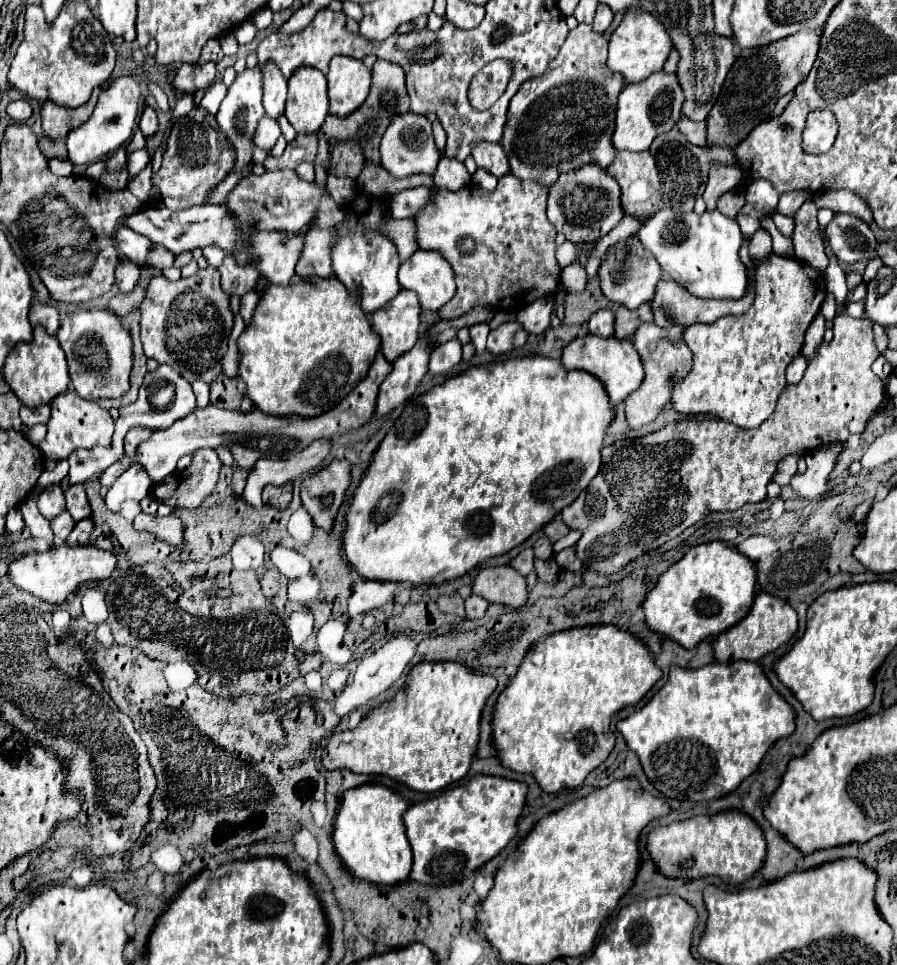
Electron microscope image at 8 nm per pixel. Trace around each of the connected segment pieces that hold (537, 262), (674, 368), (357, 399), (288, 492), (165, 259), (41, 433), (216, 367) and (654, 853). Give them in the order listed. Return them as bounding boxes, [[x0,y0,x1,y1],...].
[[414,174,562,320],[624,322,692,430],[100,352,392,488],[262,484,292,510],[148,246,174,268],[28,424,46,446],[140,266,234,384],[648,810,768,886]]

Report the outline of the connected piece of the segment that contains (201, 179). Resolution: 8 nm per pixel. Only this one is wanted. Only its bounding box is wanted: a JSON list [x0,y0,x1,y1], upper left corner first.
[152,106,232,210]

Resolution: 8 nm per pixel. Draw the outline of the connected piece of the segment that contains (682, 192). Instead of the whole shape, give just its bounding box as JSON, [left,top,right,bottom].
[606,128,724,224]

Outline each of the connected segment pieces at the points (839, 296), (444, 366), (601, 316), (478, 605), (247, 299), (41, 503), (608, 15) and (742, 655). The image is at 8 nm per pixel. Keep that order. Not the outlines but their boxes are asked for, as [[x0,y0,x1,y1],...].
[[824,248,848,316],[428,338,462,376],[588,310,614,336],[466,594,488,620],[240,292,258,324],[38,484,66,522],[592,4,612,32],[714,592,798,662]]

